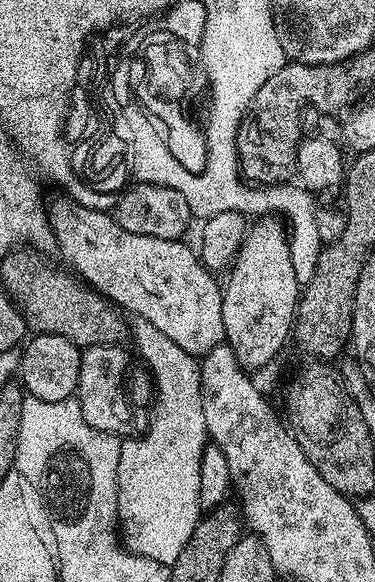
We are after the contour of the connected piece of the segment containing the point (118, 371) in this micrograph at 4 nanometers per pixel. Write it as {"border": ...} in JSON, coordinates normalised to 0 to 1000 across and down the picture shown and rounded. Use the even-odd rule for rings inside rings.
{"border":[[[264,591],[216,603],[200,686],[213,691],[219,718],[229,718],[229,725],[240,725],[251,739],[331,753],[349,744],[341,741],[352,735],[352,701],[341,696],[339,677],[331,675],[341,612],[325,600],[320,591]]]}

